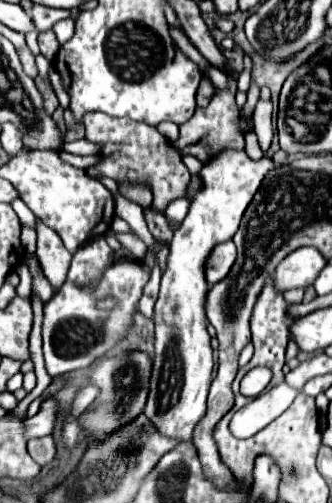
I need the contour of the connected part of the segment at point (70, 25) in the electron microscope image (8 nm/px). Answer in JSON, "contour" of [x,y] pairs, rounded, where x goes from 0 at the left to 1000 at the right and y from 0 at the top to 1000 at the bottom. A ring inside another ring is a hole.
{"contour":[[[193,38],[193,42],[181,42],[175,50],[163,50],[157,58],[163,58],[175,82],[181,82],[181,85],[199,85],[199,82],[211,82],[217,70],[223,70],[223,42],[217,42],[217,38]]]}

